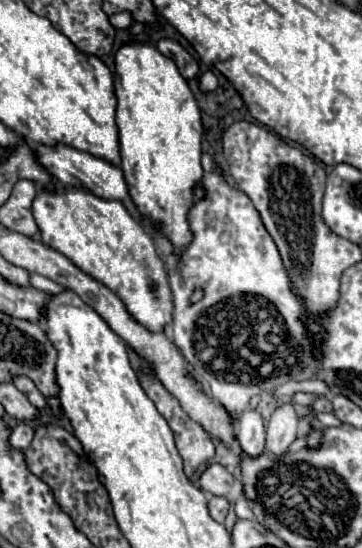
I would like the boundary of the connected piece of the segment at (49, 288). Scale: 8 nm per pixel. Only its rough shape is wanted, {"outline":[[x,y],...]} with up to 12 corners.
{"outline":[[31,274],[31,284],[37,290],[51,294],[61,294],[65,288],[43,278]]}

